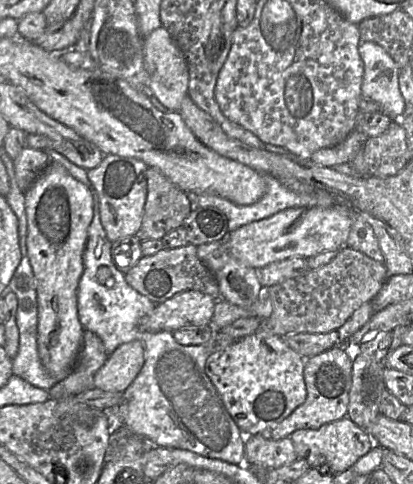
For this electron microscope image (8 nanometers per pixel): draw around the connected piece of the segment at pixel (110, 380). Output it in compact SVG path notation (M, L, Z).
M141 341L122 344L95 374L95 388L124 392L141 371L144 361L144 345Z

